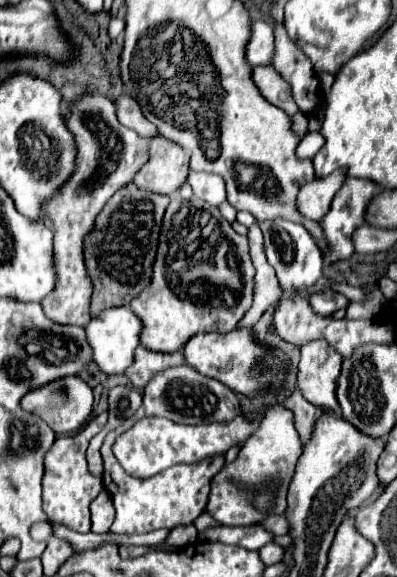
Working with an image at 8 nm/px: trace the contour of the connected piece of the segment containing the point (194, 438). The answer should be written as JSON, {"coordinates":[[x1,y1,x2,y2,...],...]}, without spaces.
{"coordinates":[[259,411,259,417,255,423,247,423,245,415,239,419,233,419,231,423,211,423,211,425,179,425,169,419,159,417,147,417,137,421,129,431,119,435,117,443,113,445,113,453,119,459,121,467,133,475,133,477,151,477,159,471,175,465,175,463,195,463,199,459,205,459,207,455,225,453,235,443,245,443,247,435,259,427,259,421,263,419,263,411]]}

